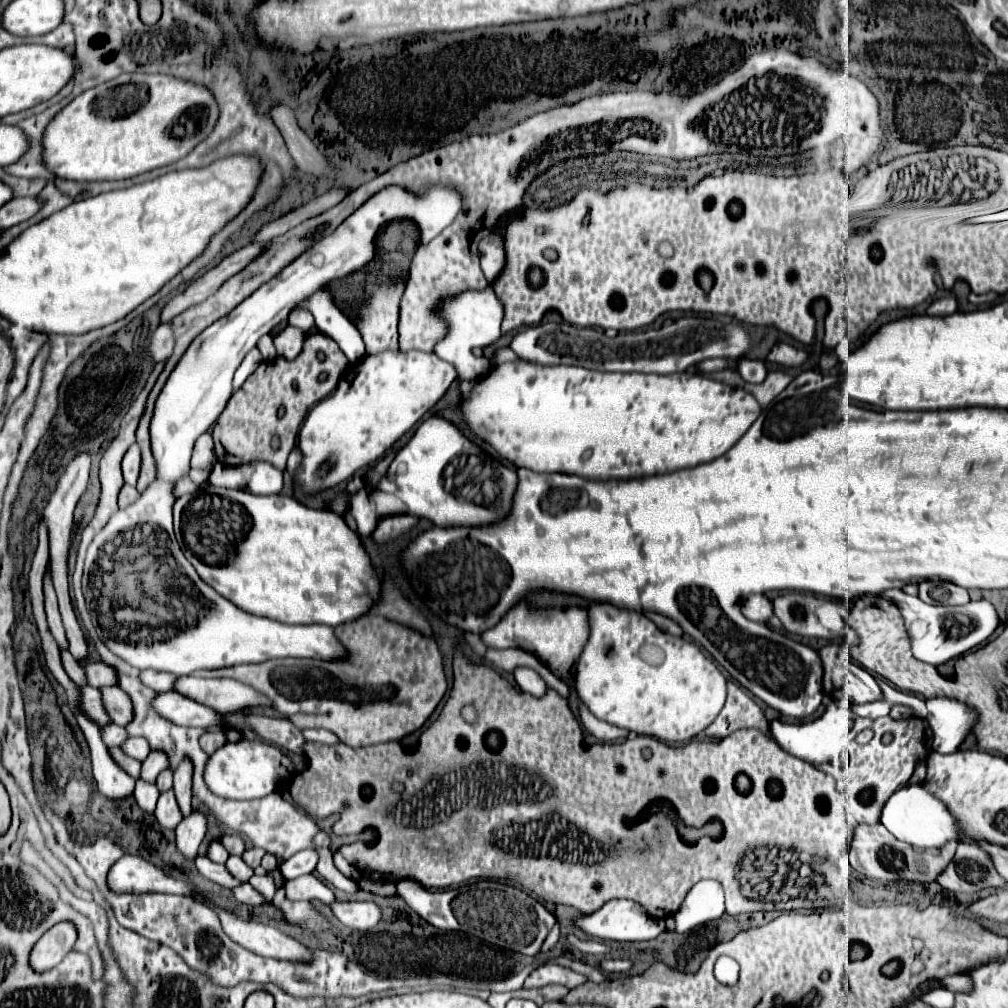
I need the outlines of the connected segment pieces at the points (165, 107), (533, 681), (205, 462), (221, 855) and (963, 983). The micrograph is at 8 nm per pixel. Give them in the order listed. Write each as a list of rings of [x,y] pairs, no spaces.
[[[123,73],[117,79],[91,87],[63,107],[45,127],[41,145],[45,149],[45,167],[53,177],[69,181],[119,181],[153,171],[185,157],[215,127],[217,103],[201,85],[181,81],[171,75]]]
[[[527,667],[515,669],[515,681],[525,693],[533,697],[543,697],[547,693],[547,683],[533,669],[527,669]]]
[[[205,433],[205,435],[201,435],[201,437],[197,439],[197,443],[195,443],[191,467],[193,467],[193,469],[211,471],[215,463],[217,463],[217,457],[215,457],[215,453],[213,453],[213,435],[211,435],[211,433]]]
[[[219,840],[212,842],[207,851],[207,857],[219,864],[225,864],[229,856],[229,853]]]
[[[949,975],[941,983],[943,983],[943,987],[947,987],[953,993],[959,993],[963,989],[967,991],[971,987],[971,979],[969,977],[963,977],[963,975]]]

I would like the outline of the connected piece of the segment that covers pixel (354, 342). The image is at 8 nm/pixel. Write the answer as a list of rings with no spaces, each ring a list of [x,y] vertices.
[[[327,285],[317,289],[317,293],[313,293],[313,297],[307,297],[307,301],[301,301],[293,311],[297,309],[309,311],[315,317],[317,329],[335,339],[349,361],[357,361],[365,355],[361,333],[357,333],[357,327],[335,305],[335,299],[331,297]]]

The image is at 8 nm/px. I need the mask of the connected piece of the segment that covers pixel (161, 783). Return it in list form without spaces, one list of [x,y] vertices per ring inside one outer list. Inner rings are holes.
[[[165,769],[165,771],[161,771],[159,777],[157,777],[157,789],[159,789],[159,793],[165,793],[165,791],[169,791],[171,787],[173,787],[173,775],[171,775],[169,769]]]

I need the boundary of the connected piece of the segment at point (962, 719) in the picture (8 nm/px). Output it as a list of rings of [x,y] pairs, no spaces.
[[[938,697],[926,699],[927,721],[933,731],[933,749],[937,753],[953,753],[973,729],[977,713],[963,703]]]

